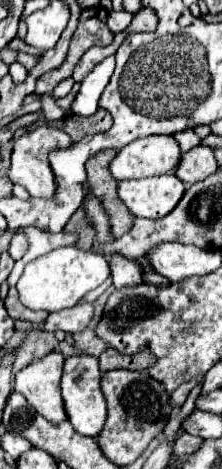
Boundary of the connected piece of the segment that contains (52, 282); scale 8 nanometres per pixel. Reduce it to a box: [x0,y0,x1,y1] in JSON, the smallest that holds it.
[18,246,110,312]

